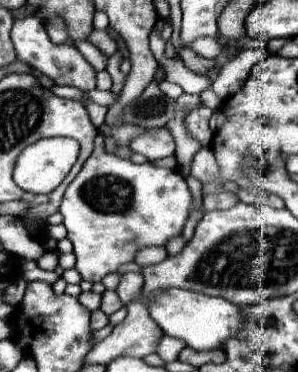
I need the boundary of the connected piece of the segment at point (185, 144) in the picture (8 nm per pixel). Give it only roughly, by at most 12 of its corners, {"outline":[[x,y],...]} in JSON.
{"outline":[[185,114],[167,124],[177,150],[179,172],[191,172],[193,156],[201,144],[185,130]]}

